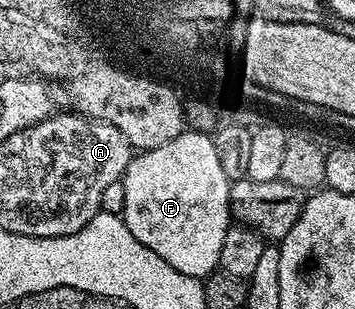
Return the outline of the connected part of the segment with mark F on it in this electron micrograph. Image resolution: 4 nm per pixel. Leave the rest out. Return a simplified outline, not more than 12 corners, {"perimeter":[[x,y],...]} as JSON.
{"perimeter":[[203,131],[136,152],[133,239],[181,275],[219,269],[231,180]]}

